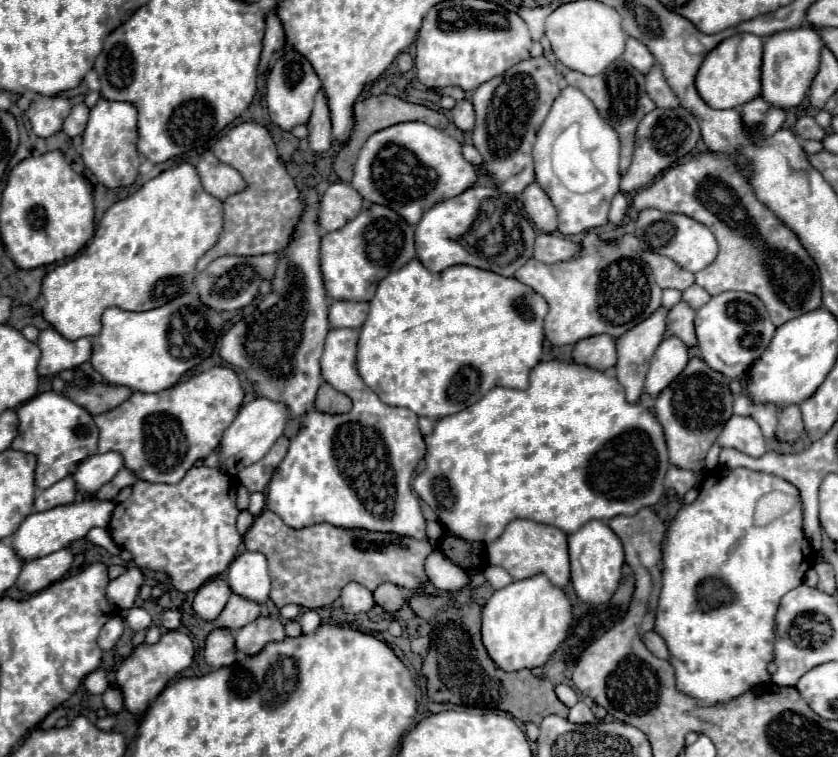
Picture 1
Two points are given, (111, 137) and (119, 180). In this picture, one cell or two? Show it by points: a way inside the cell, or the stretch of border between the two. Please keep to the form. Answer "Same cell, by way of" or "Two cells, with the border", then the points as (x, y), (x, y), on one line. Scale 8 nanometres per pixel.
Same cell, by way of (123, 153)

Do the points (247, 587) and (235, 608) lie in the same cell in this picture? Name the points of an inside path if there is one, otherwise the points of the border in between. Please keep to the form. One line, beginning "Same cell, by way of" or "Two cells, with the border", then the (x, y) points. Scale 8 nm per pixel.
Two cells, with the border (233, 592), (237, 593), (238, 595), (241, 595), (242, 597), (245, 597), (246, 599), (249, 599), (250, 601), (257, 601), (258, 603), (262, 604)

